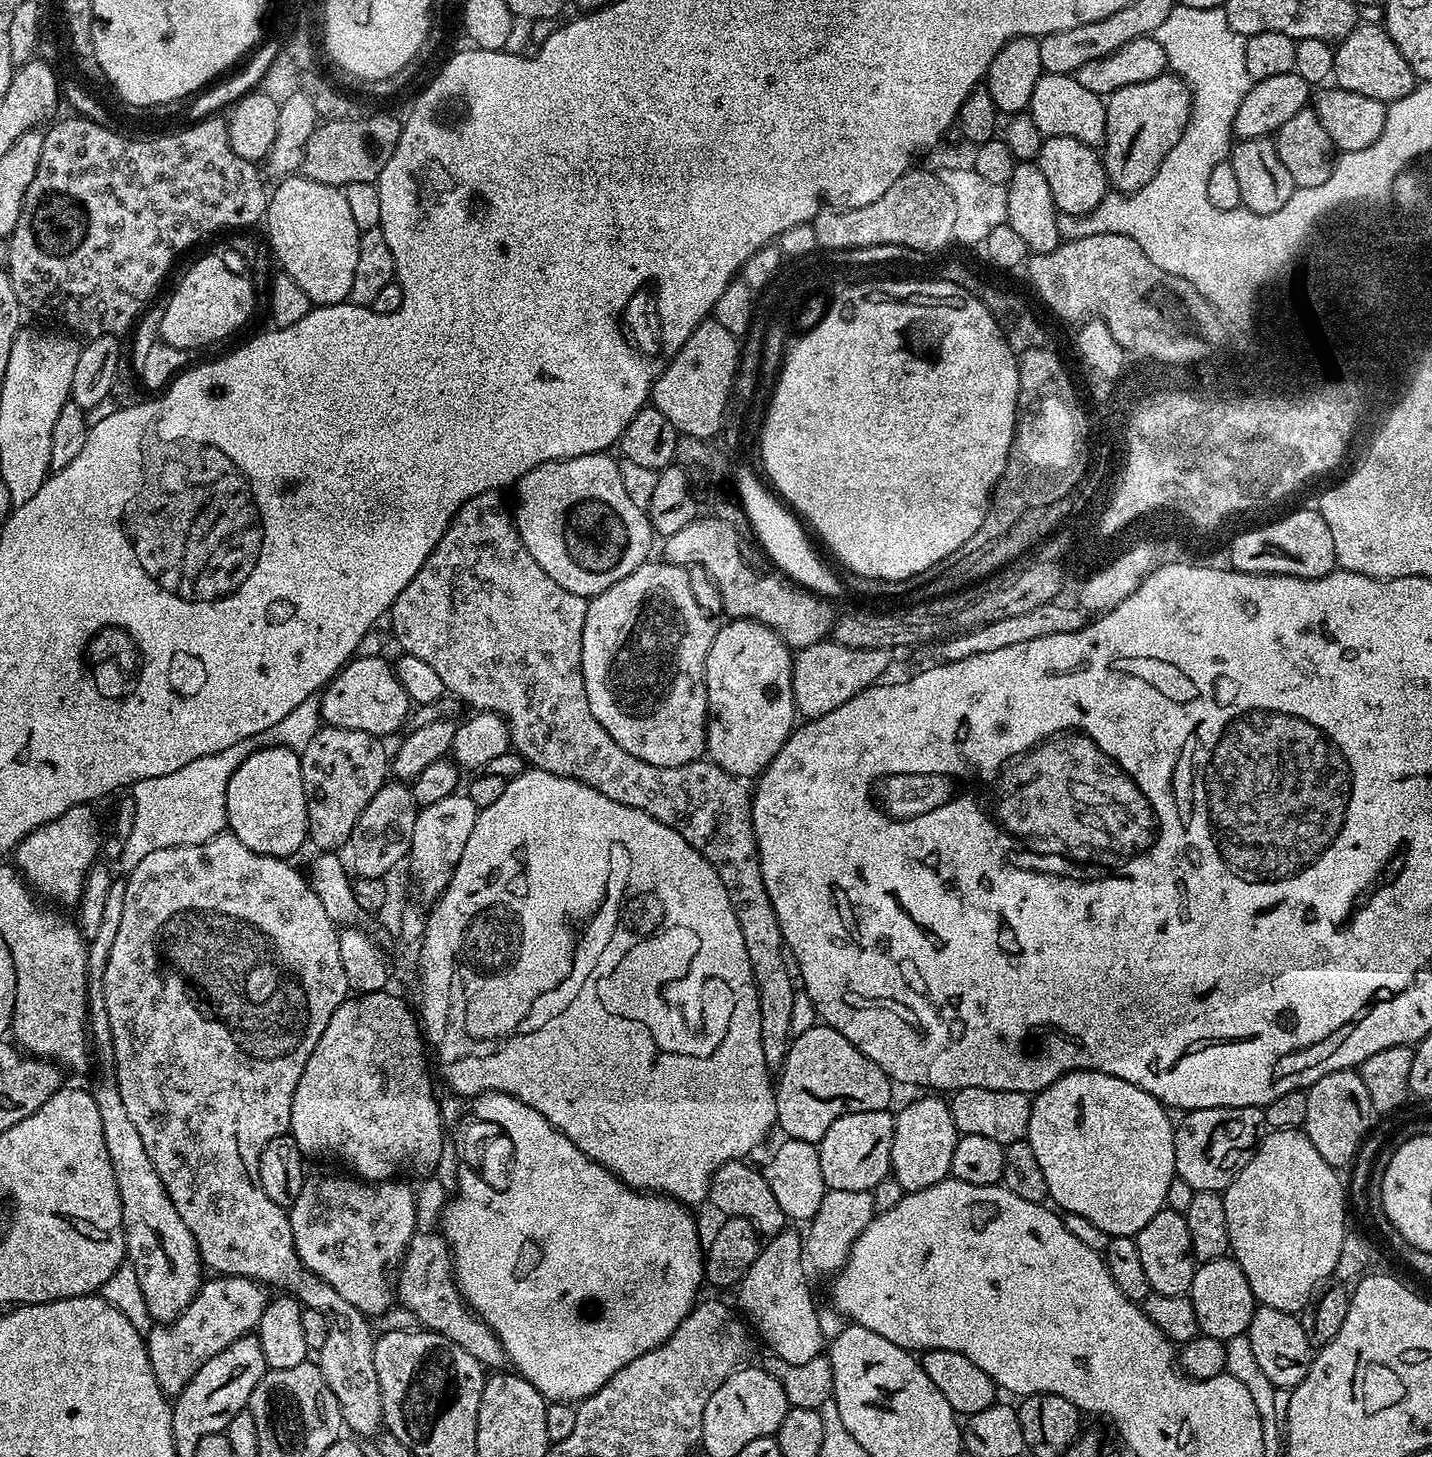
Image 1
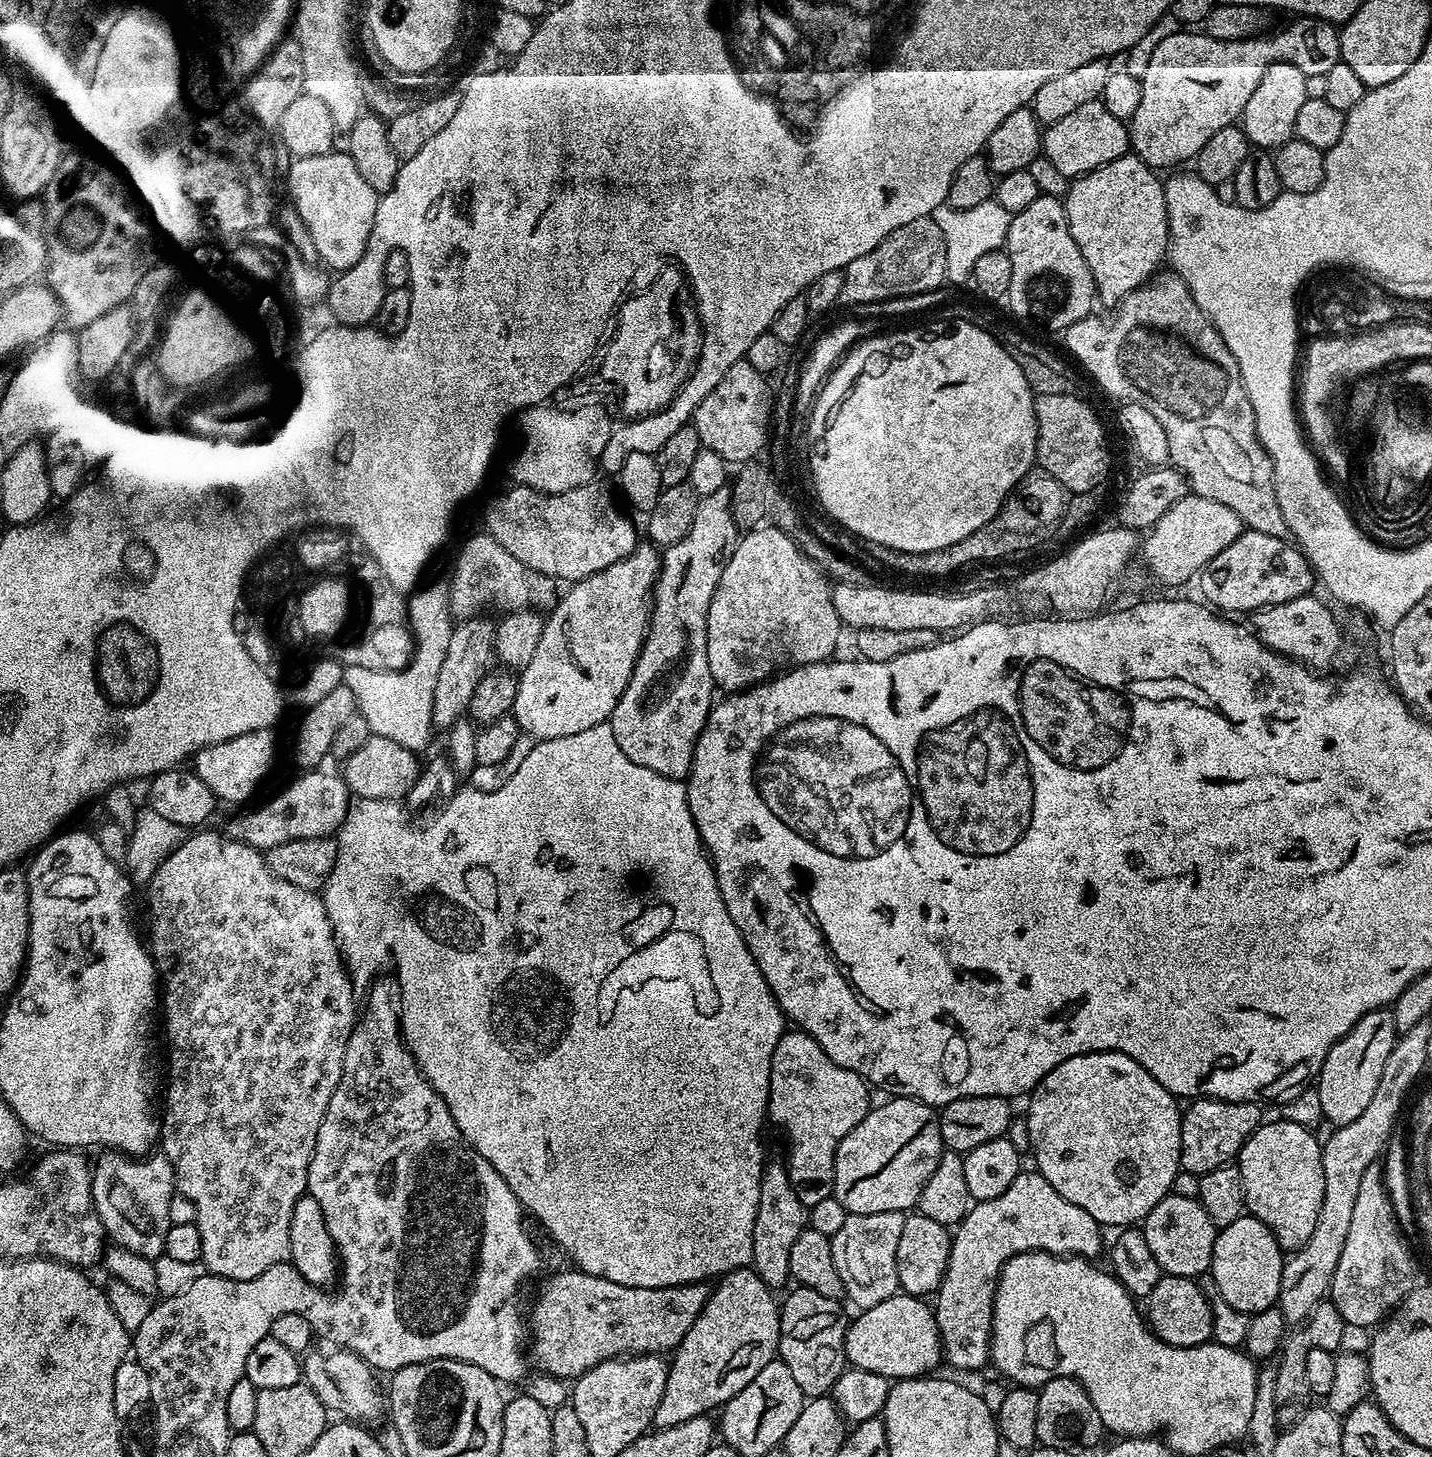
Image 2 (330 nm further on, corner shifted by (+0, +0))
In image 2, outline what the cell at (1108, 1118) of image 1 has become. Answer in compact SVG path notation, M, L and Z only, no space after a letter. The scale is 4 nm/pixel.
M1087 1052L1070 1058L1046 1078L1031 1093L1028 1104L1028 1129L1031 1155L1036 1155L1035 1171L1066 1198L1074 1202L1100 1225L1139 1225L1172 1190L1180 1167L1180 1118L1177 1097L1167 1092L1134 1058L1121 1052Z

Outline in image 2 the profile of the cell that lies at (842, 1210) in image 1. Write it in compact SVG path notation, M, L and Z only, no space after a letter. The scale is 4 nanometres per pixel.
M883 1212L882 1214L849 1214L842 1230L838 1230L830 1237L834 1266L838 1270L838 1278L842 1278L847 1299L857 1304L857 1309L873 1308L878 1302L886 1302L886 1298L897 1295L900 1283L898 1282L898 1238L902 1238L902 1226L905 1213Z

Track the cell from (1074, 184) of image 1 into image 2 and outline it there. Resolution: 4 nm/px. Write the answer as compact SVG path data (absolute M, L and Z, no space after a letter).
M1129 154L1122 158L1114 158L1114 162L1106 162L1106 166L1098 166L1098 170L1090 170L1084 176L1075 177L1069 183L1068 195L1063 197L1070 232L1074 234L1074 242L1078 242L1082 250L1082 258L1086 258L1086 266L1090 266L1094 274L1096 294L1101 305L1119 305L1135 288L1141 288L1153 279L1161 271L1160 263L1163 260L1165 263L1169 255L1164 180L1156 176L1159 176L1157 169L1142 162L1139 156Z

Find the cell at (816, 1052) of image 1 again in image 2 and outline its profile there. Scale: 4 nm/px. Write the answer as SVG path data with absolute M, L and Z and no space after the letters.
M788 1030L778 1042L770 1074L768 1120L784 1128L785 1134L788 1135L788 1144L792 1147L788 1152L788 1160L786 1159L788 1176L791 1177L794 1190L804 1205L818 1204L833 1195L836 1148L846 1138L846 1134L850 1134L850 1130L854 1130L870 1111L868 1091L870 1091L868 1081L854 1074L854 1070L838 1066L838 1062L834 1062L834 1058L830 1058L826 1050L818 1046L814 1037L807 1036L799 1030Z

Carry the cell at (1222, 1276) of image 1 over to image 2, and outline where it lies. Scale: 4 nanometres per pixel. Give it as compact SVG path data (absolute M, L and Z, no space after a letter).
M1245 1214L1238 1222L1230 1222L1230 1226L1217 1231L1210 1271L1214 1282L1218 1282L1218 1290L1222 1290L1222 1298L1226 1298L1234 1310L1255 1314L1279 1301L1285 1259L1285 1249L1270 1229L1257 1216Z

